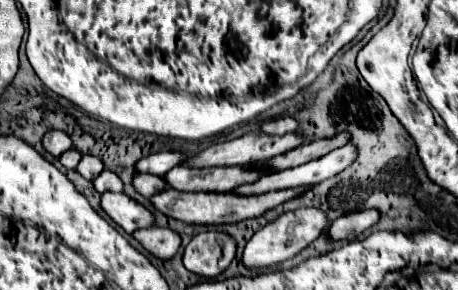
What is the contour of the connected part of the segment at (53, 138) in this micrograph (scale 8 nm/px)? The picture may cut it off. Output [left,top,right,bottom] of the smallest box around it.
[42,130,72,158]

